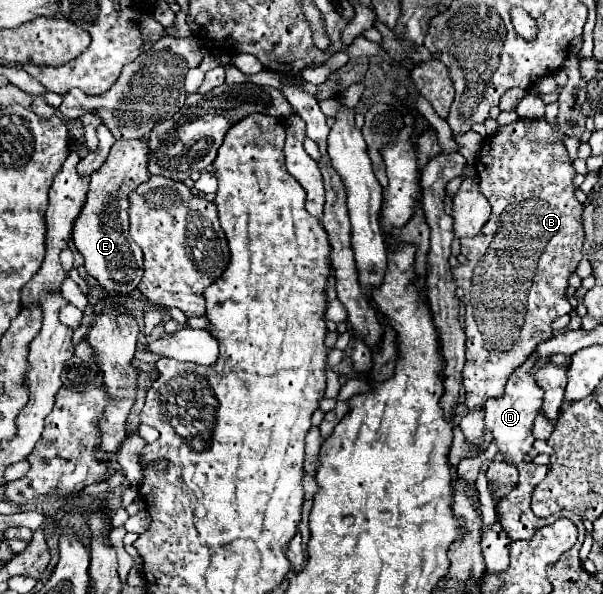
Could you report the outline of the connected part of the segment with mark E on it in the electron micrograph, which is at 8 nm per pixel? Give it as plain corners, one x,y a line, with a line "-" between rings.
144,139
116,141
110,157
100,171
90,177
90,191
82,207
82,215
74,223
74,245
84,255
86,271
104,291
116,291
114,297
128,297
142,281
142,249
128,231
128,195
148,179
148,147

